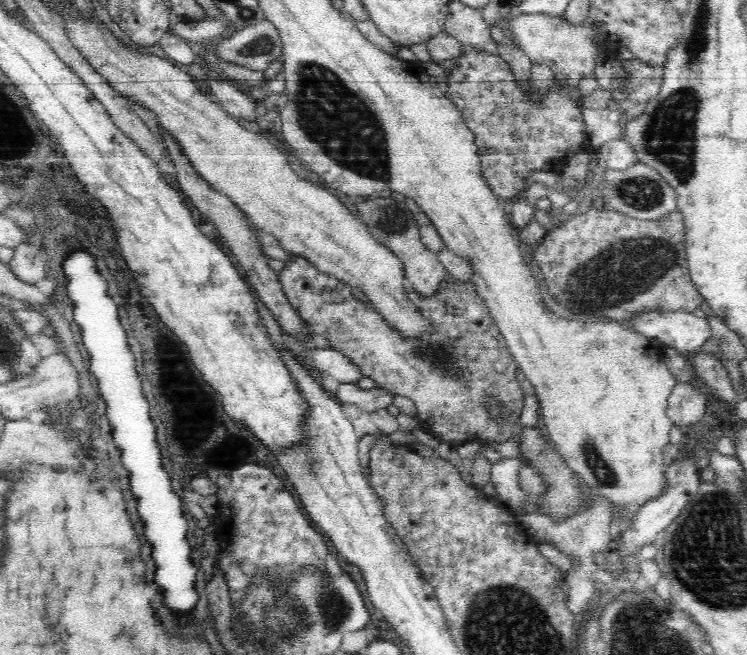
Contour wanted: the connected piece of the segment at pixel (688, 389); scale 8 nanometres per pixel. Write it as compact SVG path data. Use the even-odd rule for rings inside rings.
M678 383L668 399L668 419L679 429L697 424L705 416L705 388L697 383Z

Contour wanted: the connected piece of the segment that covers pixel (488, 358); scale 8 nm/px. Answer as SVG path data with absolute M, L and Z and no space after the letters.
M290 253L286 268L282 270L282 274L277 274L289 304L296 310L300 319L310 325L312 334L320 334L329 340L331 349L348 356L363 372L363 376L372 378L378 388L385 388L388 394L413 400L417 412L415 415L420 425L434 433L440 441L454 445L468 442L486 444L486 440L504 442L504 439L510 436L512 427L496 425L496 421L485 410L483 400L490 395L496 395L502 399L502 403L510 407L513 414L511 422L518 420L524 406L524 391L516 380L516 370L519 367L472 282L445 280L437 294L430 297L423 296L409 287L409 298L420 312L423 312L425 318L432 320L437 334L408 338L400 336L380 314L377 314L377 310L374 310L371 304L368 308L368 304L356 300L353 287L324 273L302 255Z

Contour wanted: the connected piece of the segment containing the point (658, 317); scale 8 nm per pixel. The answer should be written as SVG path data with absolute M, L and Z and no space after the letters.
M643 313L633 321L636 333L686 355L700 350L712 337L710 324L700 313Z

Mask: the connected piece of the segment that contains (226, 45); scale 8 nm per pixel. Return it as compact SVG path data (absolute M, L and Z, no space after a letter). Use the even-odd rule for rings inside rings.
M258 21L234 36L212 46L220 60L250 70L268 70L271 60L282 56L282 44L278 29L270 21Z

